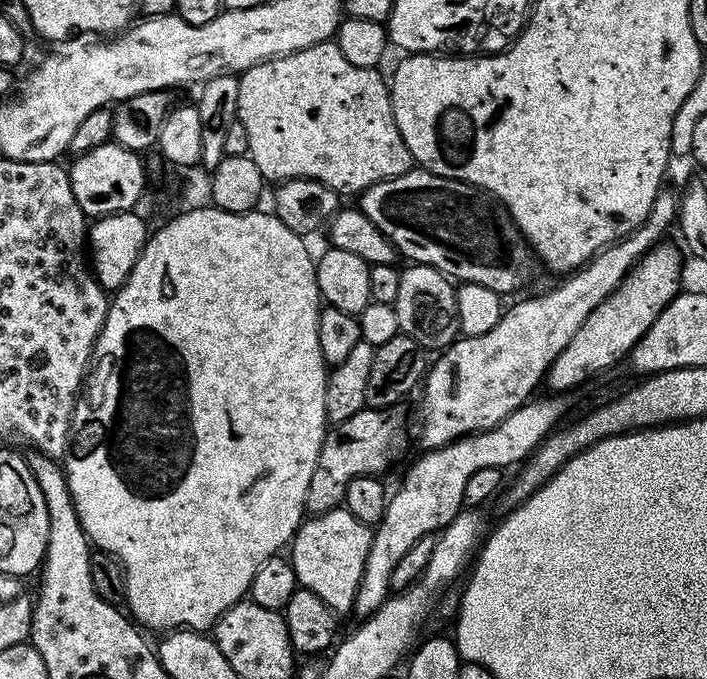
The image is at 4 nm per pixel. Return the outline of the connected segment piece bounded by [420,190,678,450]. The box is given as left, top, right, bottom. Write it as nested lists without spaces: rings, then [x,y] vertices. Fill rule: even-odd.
[[[662,190],[654,198],[654,206],[650,206],[650,214],[646,214],[643,224],[639,224],[632,233],[609,244],[607,248],[596,253],[582,268],[565,275],[557,288],[544,292],[541,296],[532,296],[529,300],[520,300],[516,305],[505,307],[498,326],[494,330],[486,330],[486,334],[477,336],[461,335],[449,348],[443,349],[436,361],[431,361],[422,381],[424,401],[420,404],[420,416],[424,421],[420,424],[420,440],[425,449],[441,448],[470,436],[477,432],[485,432],[488,428],[498,426],[514,410],[527,404],[532,392],[548,375],[548,368],[566,350],[570,338],[590,318],[590,314],[602,301],[610,295],[626,278],[626,274],[642,259],[655,244],[665,239],[664,231],[677,223],[678,196],[675,192]]]

